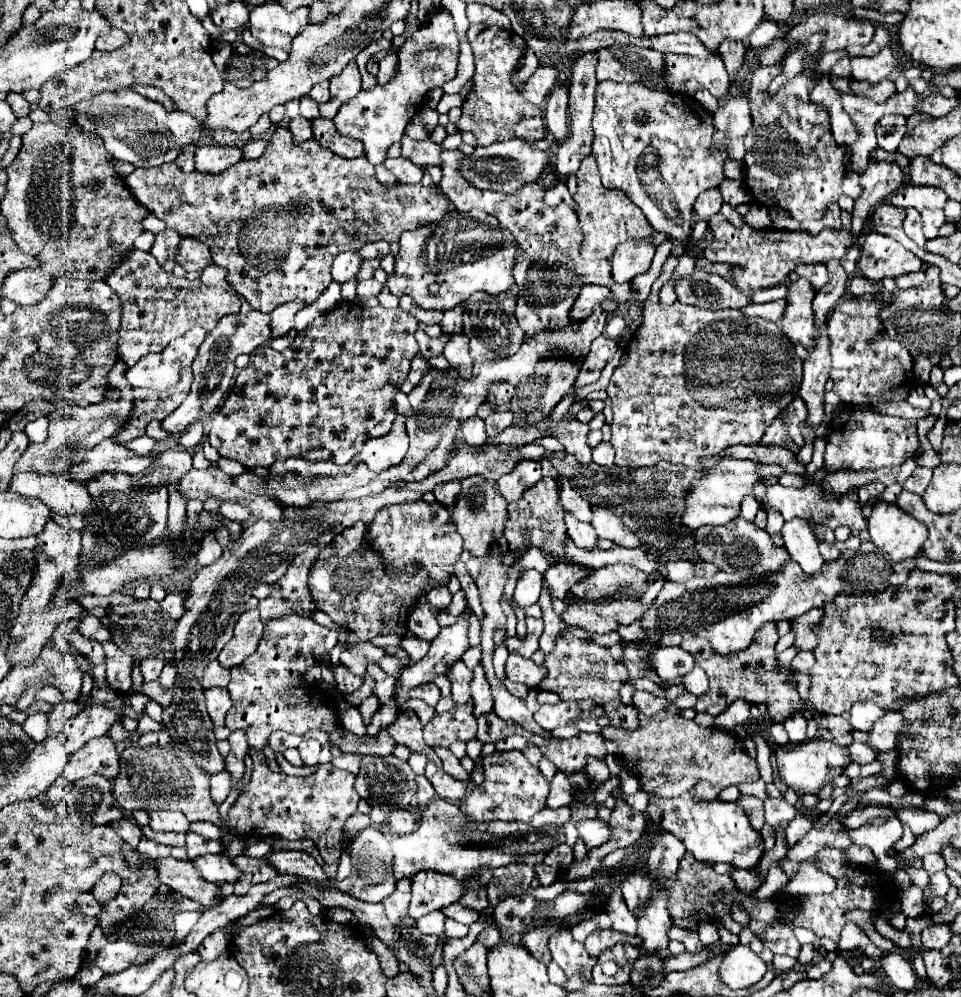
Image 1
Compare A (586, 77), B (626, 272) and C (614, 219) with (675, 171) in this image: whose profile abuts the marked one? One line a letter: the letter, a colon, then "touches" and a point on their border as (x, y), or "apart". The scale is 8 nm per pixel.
A: touches (592, 129)
B: touches (663, 232)
C: touches (627, 197)

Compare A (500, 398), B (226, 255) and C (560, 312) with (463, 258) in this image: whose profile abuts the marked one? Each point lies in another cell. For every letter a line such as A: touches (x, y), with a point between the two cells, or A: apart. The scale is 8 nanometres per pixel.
A: apart
B: touches (410, 230)
C: touches (504, 228)

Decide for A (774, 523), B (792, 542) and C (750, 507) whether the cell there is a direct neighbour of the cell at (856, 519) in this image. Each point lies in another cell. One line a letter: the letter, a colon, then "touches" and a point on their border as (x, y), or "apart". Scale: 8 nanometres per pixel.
A: touches (777, 511)
B: touches (798, 517)
C: touches (757, 500)

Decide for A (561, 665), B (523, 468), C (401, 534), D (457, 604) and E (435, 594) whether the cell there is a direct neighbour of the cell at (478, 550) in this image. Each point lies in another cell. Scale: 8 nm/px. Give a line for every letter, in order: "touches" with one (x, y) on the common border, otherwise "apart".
A: apart
B: touches (500, 493)
C: touches (456, 529)
D: apart
E: apart

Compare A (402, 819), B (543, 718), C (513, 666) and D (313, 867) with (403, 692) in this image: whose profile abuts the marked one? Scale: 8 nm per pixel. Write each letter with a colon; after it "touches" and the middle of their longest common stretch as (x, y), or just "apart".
A: apart
B: apart
C: apart
D: apart

